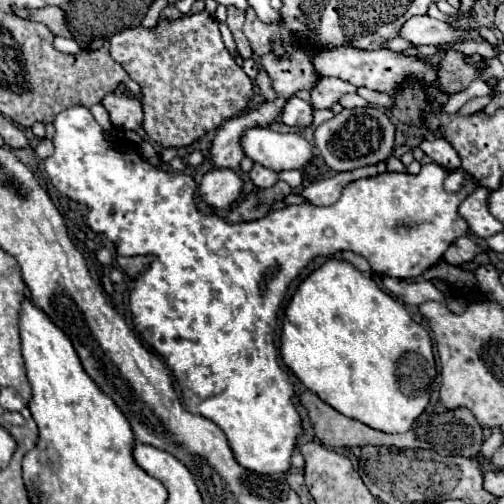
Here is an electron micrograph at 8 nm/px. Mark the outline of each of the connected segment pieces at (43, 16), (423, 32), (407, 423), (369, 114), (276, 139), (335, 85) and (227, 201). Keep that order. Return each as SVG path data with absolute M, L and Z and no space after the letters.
M44 7L44 9L36 9L36 11L16 11L22 19L32 19L38 23L44 23L54 35L62 35L62 37L72 37L68 25L66 25L66 15L60 7Z
M428 15L412 17L402 27L400 37L408 39L414 45L440 45L440 43L454 43L454 41L474 41L480 43L484 37L474 29L456 29L444 21L432 19Z
M330 257L298 285L286 307L286 317L280 337L280 355L306 389L316 393L330 407L336 407L342 415L360 419L372 429L384 433L410 431L430 401L436 365L428 331L410 317L404 303L384 293L372 277L362 275L352 263Z
M360 107L360 109L342 109L330 121L324 121L314 131L314 143L334 171L350 171L366 165L376 165L386 161L394 149L394 123L388 117L388 111L382 107Z
M248 129L244 133L244 153L274 171L302 171L314 157L312 145L298 133L276 133L272 129Z
M322 77L318 81L318 85L312 89L312 107L314 109L328 109L334 103L338 103L338 99L344 93L354 93L356 87L348 81L342 81L338 77Z
M212 167L200 181L202 199L214 209L228 209L242 193L242 177L234 169Z

